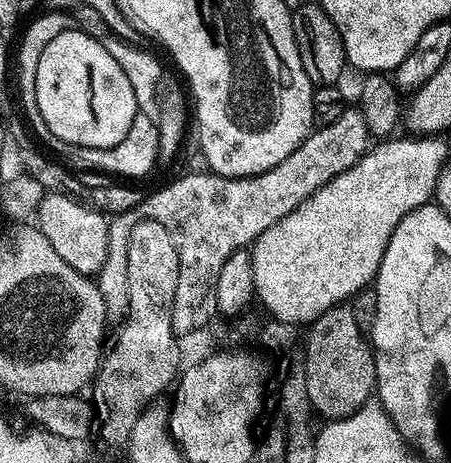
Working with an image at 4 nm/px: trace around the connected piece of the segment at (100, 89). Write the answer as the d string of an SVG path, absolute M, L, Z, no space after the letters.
M79 29L60 33L44 48L36 68L36 105L40 116L56 137L68 142L74 149L80 147L115 147L128 133L132 121L139 115L136 93L132 93L132 81L124 77L124 69L116 65L116 57L104 49L102 39L93 39Z

